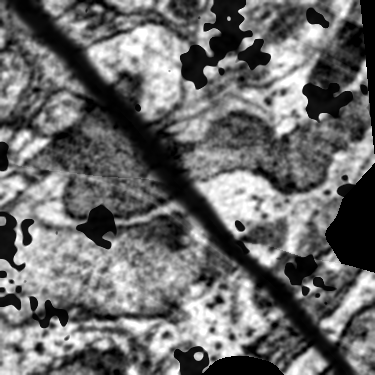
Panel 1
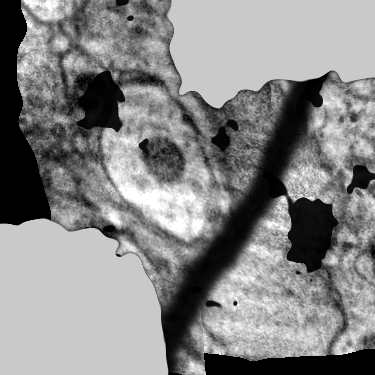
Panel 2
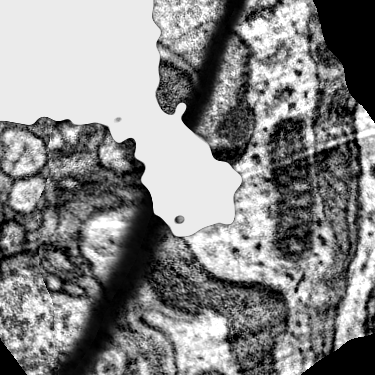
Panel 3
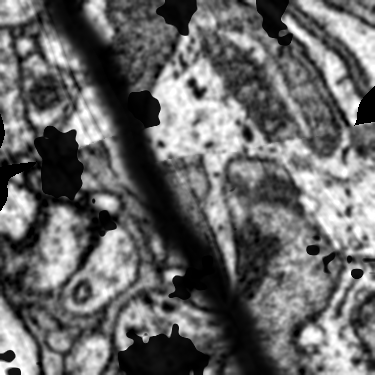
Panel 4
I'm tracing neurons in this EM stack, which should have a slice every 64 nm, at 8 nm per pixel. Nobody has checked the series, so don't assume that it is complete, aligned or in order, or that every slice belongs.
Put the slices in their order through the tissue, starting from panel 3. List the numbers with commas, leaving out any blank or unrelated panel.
3, 1, 4, 2

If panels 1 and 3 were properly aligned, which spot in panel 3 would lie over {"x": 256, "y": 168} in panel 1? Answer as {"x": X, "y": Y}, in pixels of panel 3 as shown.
{"x": 223, "y": 284}

